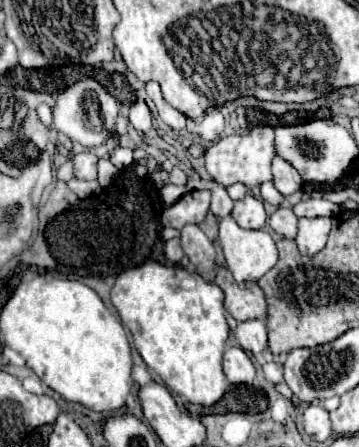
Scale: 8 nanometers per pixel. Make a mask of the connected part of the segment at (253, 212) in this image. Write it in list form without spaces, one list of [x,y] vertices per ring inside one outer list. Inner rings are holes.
[[[250,192],[246,194],[244,200],[238,200],[234,204],[232,216],[240,228],[264,228],[264,224],[266,224],[264,204],[262,204],[262,200],[254,198]]]

